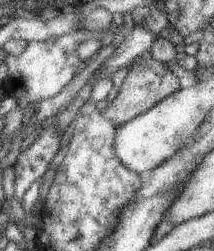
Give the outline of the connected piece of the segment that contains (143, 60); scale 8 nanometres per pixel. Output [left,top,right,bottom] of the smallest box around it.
[101,53,181,129]

